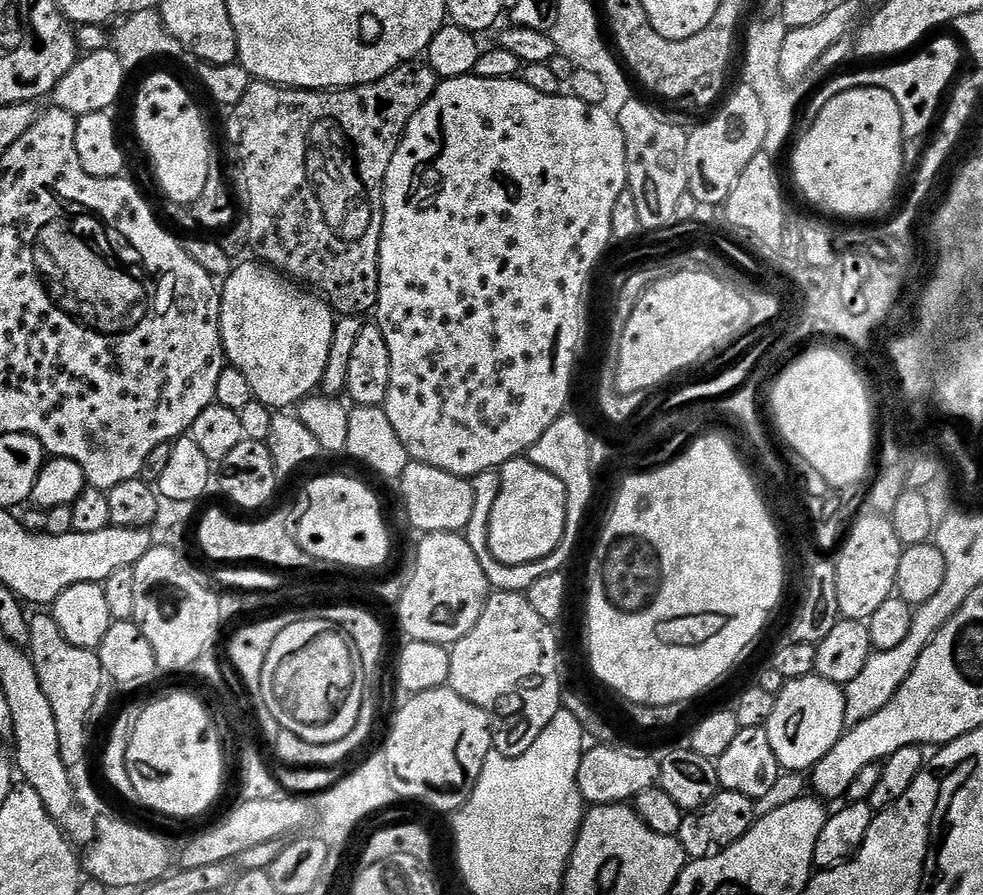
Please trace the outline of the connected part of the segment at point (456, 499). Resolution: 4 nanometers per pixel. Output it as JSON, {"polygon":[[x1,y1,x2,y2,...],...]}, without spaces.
{"polygon":[[412,462,400,477,398,487,404,495,404,508,408,511,408,520,417,528,417,533,463,533,471,525,476,489,465,477,455,476,429,464]]}

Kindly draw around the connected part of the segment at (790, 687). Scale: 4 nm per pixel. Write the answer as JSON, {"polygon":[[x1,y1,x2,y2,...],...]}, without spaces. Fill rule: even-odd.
{"polygon":[[815,674,787,681,781,692,776,694,774,714,770,714,766,725,770,734,770,746,774,746,774,754,778,758,781,769,792,774,807,773,840,741,840,737,846,731,845,718,846,698,841,685]]}

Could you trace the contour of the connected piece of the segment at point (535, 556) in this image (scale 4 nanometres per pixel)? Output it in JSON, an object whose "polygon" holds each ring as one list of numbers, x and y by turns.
{"polygon":[[516,457,506,462,498,470,497,491,491,514,486,539,490,552,503,565,526,565,538,561,557,548,565,532,565,520,568,517,568,491,560,478,542,470,529,457]]}

